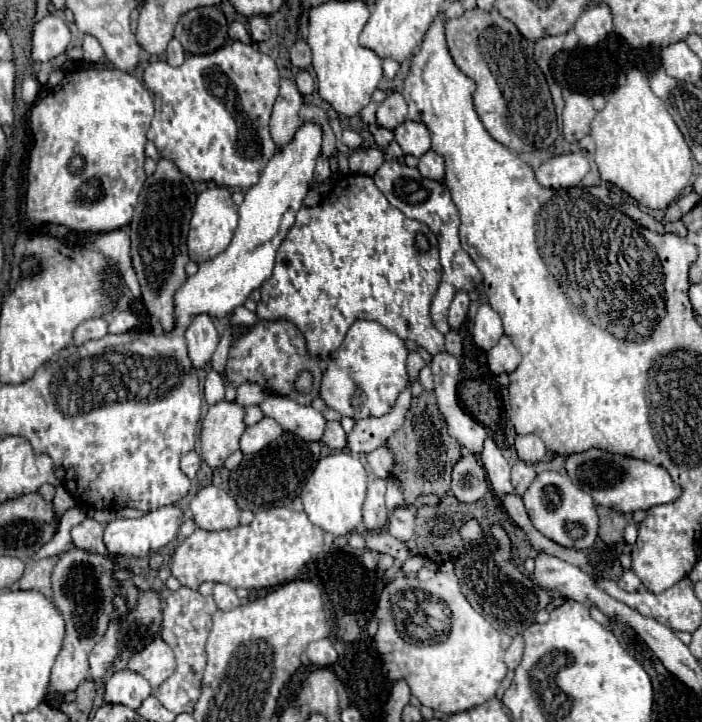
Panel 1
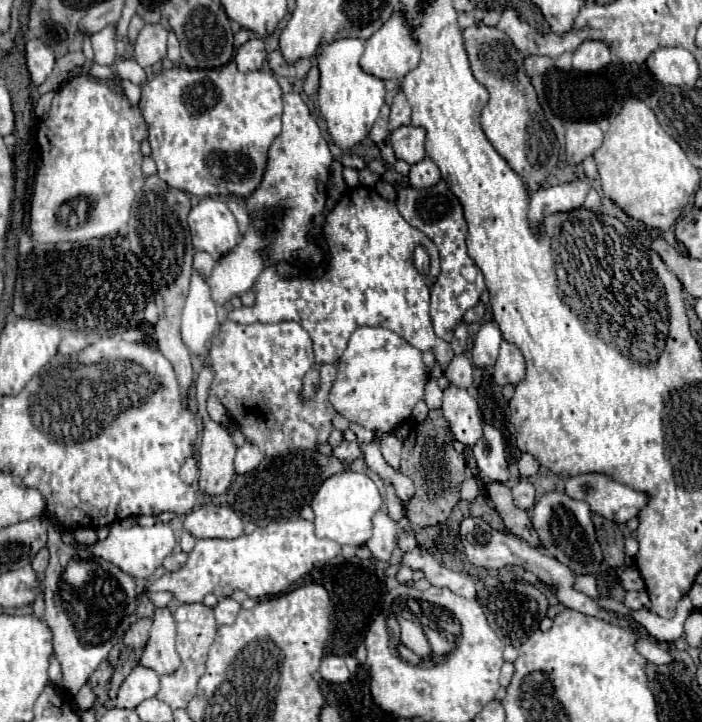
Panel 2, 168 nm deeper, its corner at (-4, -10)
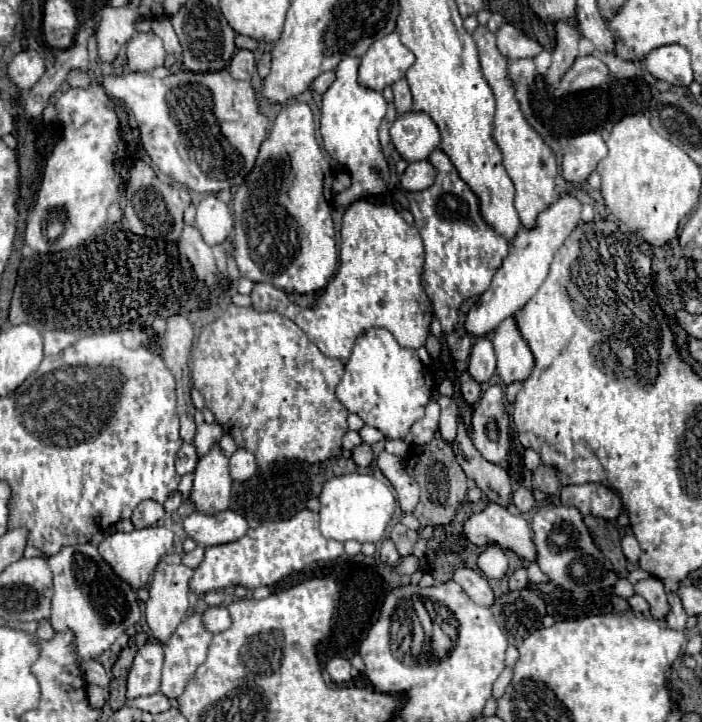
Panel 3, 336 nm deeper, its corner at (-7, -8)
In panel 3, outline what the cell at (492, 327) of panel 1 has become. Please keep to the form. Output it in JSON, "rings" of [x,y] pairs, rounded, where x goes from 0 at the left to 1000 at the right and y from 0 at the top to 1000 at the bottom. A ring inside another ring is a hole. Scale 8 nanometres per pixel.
{"rings":[[[697,465],[679,468],[674,485],[671,485],[671,499],[668,499],[668,518],[679,529],[691,529],[705,518],[705,482]]]}

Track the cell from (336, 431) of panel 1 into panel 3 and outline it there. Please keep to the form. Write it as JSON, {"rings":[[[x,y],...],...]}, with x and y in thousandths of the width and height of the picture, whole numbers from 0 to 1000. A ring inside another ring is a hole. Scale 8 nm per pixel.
{"rings":[[[511,615],[503,620],[503,637],[509,645],[526,645],[531,640],[531,623],[523,615]]]}

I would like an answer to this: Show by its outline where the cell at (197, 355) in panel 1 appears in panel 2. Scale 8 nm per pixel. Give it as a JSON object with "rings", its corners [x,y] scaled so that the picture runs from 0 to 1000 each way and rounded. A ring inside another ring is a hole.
{"rings":[[[276,374],[271,385],[271,407],[265,413],[259,435],[259,471],[265,474],[274,490],[288,493],[293,490],[308,454],[308,421],[299,407],[296,382]]]}

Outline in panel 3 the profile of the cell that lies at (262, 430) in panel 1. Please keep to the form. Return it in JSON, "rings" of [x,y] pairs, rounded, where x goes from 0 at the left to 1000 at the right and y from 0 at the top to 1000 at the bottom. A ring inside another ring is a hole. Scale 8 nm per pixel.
{"rings":[[[340,620],[326,634],[326,654],[329,654],[332,665],[349,668],[349,665],[355,665],[363,657],[363,651],[366,651],[366,637],[363,637],[363,632],[355,623]]]}

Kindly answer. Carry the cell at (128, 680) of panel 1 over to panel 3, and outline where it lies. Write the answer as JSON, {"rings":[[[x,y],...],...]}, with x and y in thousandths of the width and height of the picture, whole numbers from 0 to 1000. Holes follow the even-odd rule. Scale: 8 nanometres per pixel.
{"rings":[[[209,889],[192,909],[181,942],[181,970],[215,964],[226,958],[232,925],[232,898],[224,889]]]}

